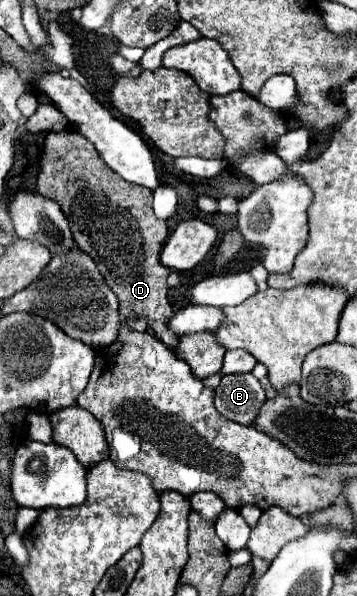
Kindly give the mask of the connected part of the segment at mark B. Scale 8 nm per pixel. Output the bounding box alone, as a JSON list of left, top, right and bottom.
[215,374,265,426]

